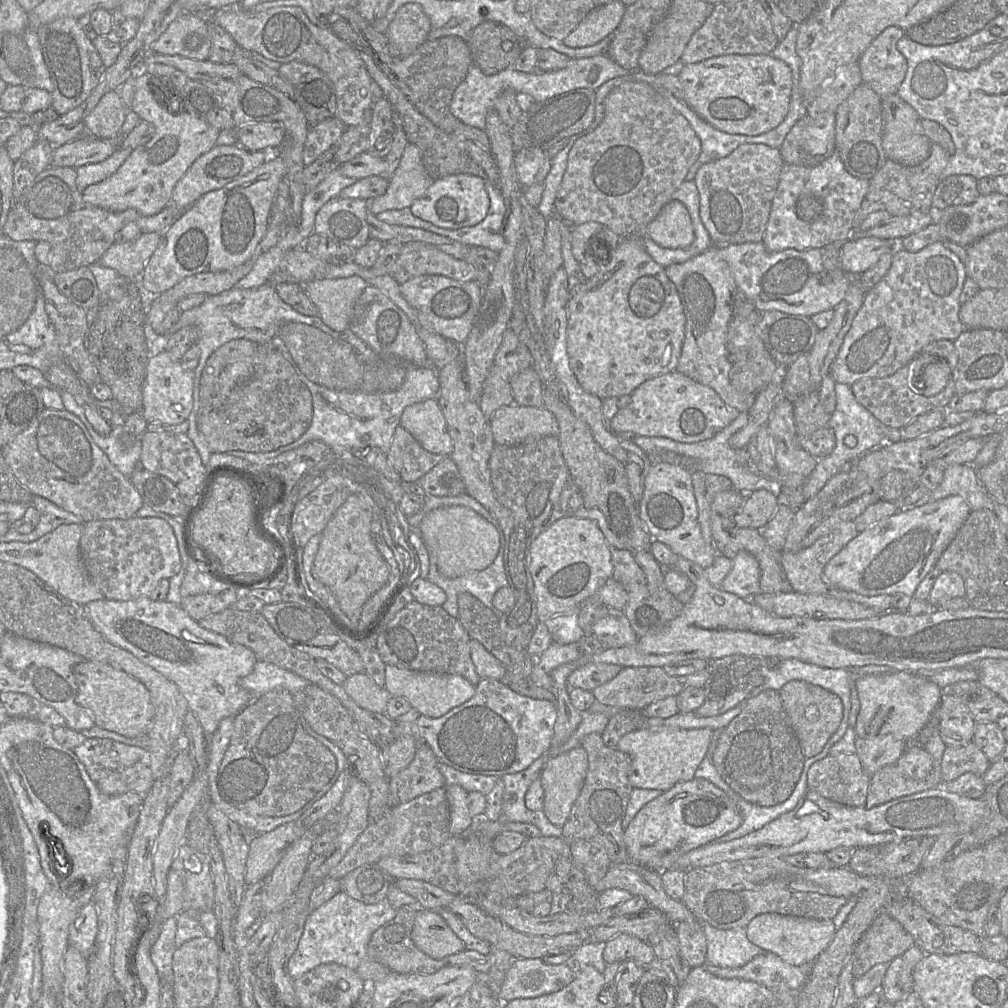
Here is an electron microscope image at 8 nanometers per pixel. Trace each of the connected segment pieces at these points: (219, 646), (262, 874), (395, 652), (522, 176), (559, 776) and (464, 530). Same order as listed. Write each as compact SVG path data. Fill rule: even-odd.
M140 597L127 601L94 600L84 605L84 609L96 629L109 642L129 651L178 686L188 702L189 709L198 718L207 740L216 731L222 719L235 716L253 701L253 696L241 686L240 681L253 671L258 661L255 653L243 645L233 643L224 636L203 628L181 605L166 600L154 601L150 597Z
M297 819L270 832L252 834L246 861L246 886L266 879L290 846L308 829Z
M413 600L393 617L384 620L375 639L377 651L385 665L421 672L459 675L475 687L481 679L471 659L470 636L460 621L442 606L429 606Z
M539 148L522 149L515 154L518 179L525 189L543 182L551 169L551 158Z
M582 746L548 757L539 779L544 790L543 812L555 826L562 827L583 787L588 768L588 756Z
M445 506L431 510L419 525L429 556L435 556L440 574L456 578L487 568L495 560L500 546L495 526L474 510L465 506Z

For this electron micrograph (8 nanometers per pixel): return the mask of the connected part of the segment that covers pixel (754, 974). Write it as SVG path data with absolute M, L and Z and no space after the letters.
M764 951L739 968L724 968L707 963L703 967L720 978L753 981L768 989L785 983L792 991L797 992L809 977L813 962L791 965L776 954Z

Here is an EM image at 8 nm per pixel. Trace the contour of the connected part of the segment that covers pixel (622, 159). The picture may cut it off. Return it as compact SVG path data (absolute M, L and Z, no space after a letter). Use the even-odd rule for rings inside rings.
M625 80L605 98L601 123L573 144L552 216L560 217L571 226L598 222L622 239L638 235L671 201L672 194L698 160L701 149L701 141L689 122L658 90L646 82Z

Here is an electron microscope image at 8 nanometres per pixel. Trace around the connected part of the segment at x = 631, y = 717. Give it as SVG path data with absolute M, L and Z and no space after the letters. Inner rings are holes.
M621 709L609 718L602 732L602 740L608 747L617 747L622 736L631 731L645 728L646 718L641 710Z

